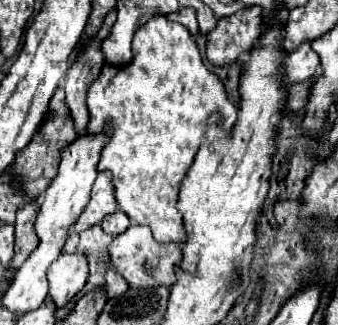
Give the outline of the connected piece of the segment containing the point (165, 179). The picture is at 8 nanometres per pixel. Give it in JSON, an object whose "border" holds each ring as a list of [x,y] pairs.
{"border":[[[165,16],[151,18],[141,26],[133,38],[133,58],[121,66],[105,64],[101,76],[91,84],[89,96],[89,132],[99,132],[105,122],[113,124],[113,138],[101,150],[99,170],[111,170],[115,198],[119,210],[123,210],[133,224],[147,224],[157,242],[169,244],[175,242],[181,248],[185,246],[185,228],[181,214],[177,210],[177,194],[183,178],[187,176],[195,154],[205,138],[207,122],[213,114],[219,116],[223,132],[231,130],[237,120],[237,106],[227,98],[225,86],[221,80],[209,72],[203,64],[195,38],[189,30],[177,22],[169,22]]]}

